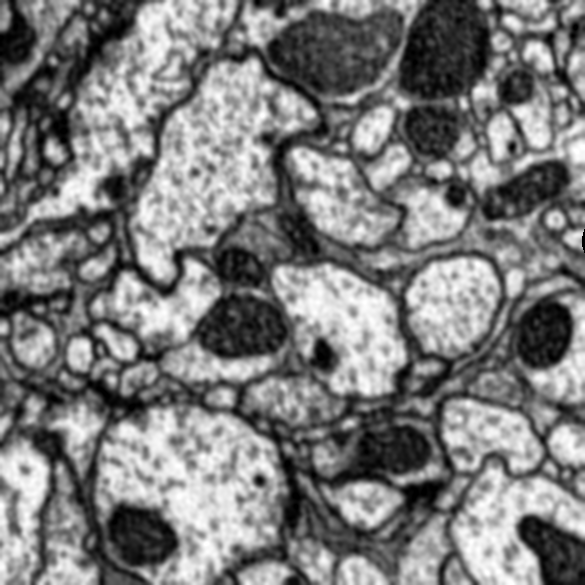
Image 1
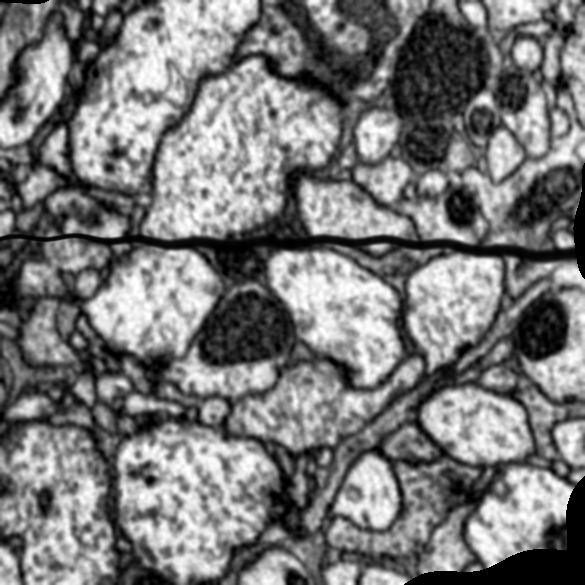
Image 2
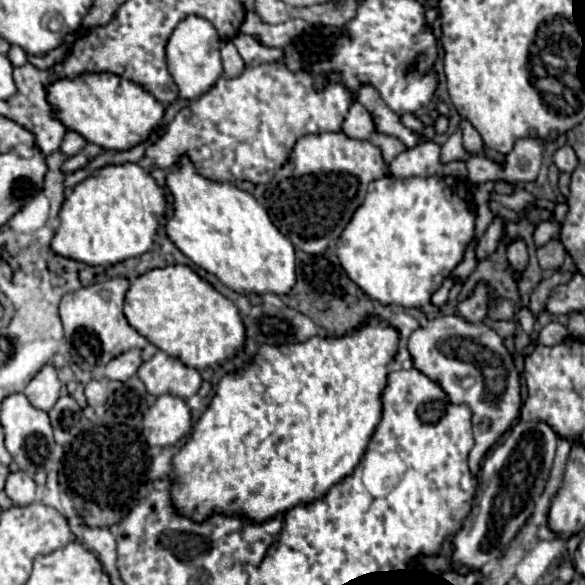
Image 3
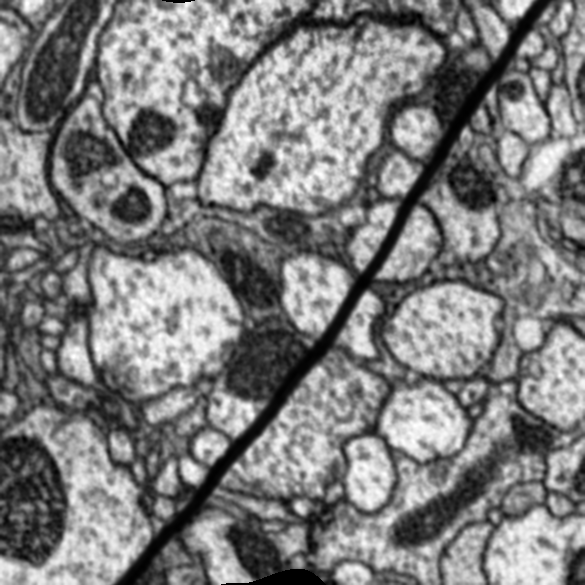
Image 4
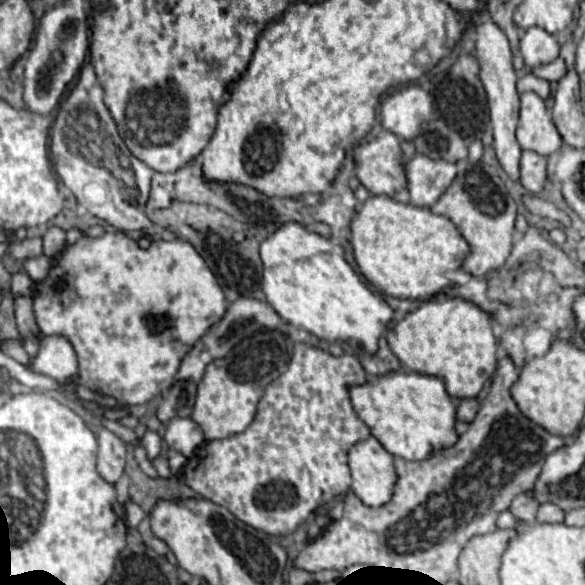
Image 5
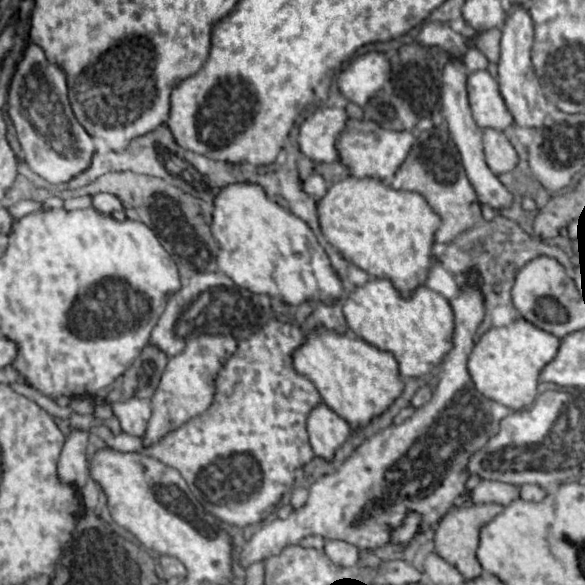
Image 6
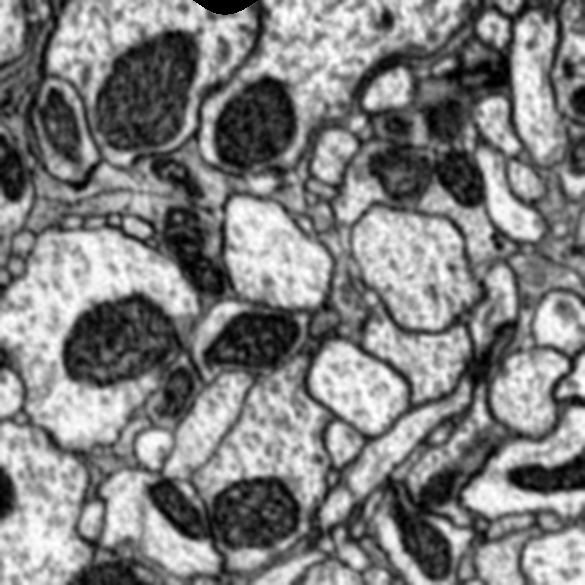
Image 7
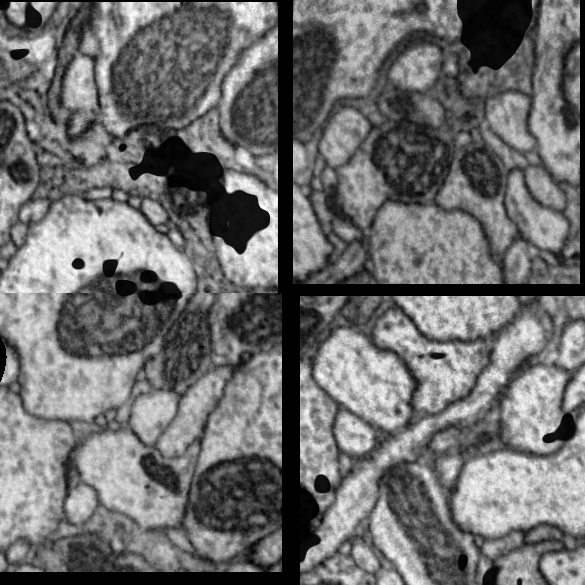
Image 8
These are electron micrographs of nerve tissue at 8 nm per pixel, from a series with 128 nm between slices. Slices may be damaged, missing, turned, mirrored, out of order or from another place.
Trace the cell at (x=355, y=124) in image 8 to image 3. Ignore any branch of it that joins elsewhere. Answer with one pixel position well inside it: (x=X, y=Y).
(x=162, y=374)

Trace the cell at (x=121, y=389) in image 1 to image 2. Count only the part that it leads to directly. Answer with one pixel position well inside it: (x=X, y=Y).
(x=108, y=386)

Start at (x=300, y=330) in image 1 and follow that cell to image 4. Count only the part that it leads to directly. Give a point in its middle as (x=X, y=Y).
(x=321, y=298)

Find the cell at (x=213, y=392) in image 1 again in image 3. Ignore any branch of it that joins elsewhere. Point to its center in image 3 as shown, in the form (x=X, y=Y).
(x=358, y=123)

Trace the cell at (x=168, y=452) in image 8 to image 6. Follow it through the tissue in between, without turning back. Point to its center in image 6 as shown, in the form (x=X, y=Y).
(x=186, y=390)

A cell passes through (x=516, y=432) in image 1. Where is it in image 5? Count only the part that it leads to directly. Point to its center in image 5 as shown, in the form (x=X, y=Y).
(x=411, y=415)

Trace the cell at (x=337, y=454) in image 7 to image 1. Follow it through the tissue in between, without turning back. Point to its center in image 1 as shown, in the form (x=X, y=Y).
(x=366, y=504)

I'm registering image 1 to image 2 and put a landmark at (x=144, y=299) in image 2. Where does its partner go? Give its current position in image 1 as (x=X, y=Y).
(x=138, y=294)

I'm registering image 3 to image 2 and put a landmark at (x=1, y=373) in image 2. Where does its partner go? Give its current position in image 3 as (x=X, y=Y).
(x=556, y=173)

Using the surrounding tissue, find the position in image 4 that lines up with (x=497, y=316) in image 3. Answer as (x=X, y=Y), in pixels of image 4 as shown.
(x=78, y=247)

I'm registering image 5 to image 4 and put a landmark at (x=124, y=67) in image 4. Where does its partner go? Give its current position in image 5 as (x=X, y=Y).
(x=119, y=63)

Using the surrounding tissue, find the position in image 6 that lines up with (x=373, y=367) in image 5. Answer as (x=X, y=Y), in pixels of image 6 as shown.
(x=335, y=343)

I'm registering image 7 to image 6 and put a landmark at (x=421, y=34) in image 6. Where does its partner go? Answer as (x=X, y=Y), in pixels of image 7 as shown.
(x=439, y=59)

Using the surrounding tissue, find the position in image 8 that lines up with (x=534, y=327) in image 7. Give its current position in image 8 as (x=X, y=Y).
(x=556, y=337)

